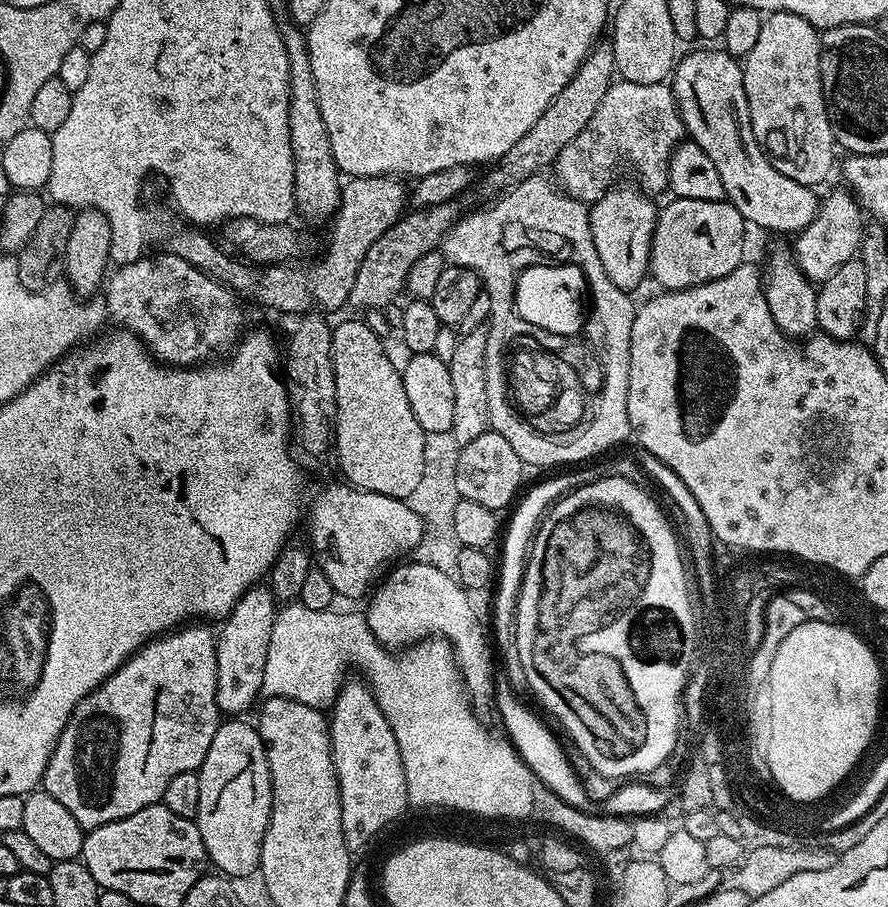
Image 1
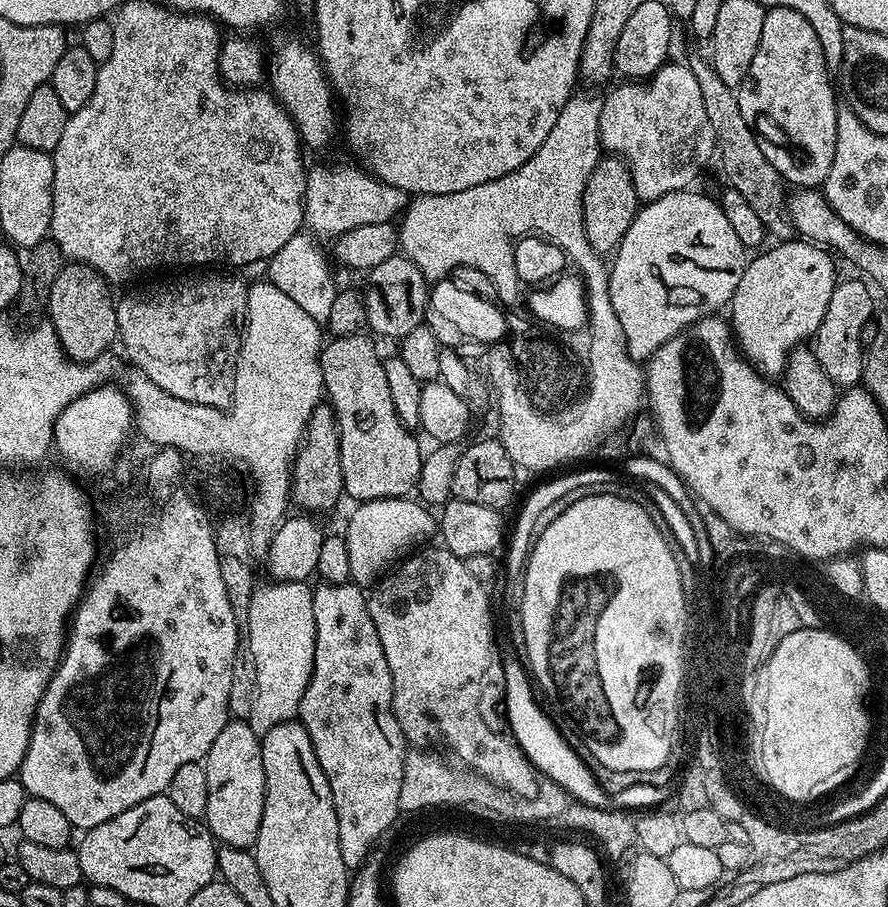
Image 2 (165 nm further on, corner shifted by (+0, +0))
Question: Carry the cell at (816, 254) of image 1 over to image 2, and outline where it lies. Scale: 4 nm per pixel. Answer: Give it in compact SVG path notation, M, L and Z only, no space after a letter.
M793 238L773 245L769 252L761 251L756 254L761 256L756 256L753 260L751 257L745 263L744 273L730 301L730 327L734 339L741 353L765 378L783 377L784 370L788 367L789 354L815 337L818 326L826 314L826 306L830 306L830 294L834 294L838 283L836 264L832 261L833 253L821 245L803 238Z

